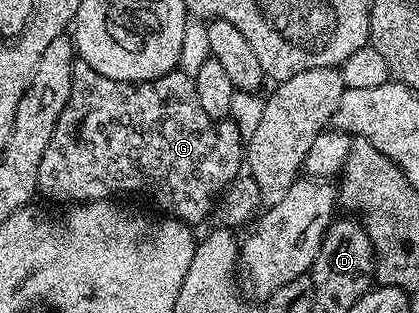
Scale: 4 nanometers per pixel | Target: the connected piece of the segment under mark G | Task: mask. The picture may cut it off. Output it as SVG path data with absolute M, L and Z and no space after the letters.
M76 58L73 65L73 77L69 89L69 99L65 101L65 109L61 109L61 117L57 117L57 125L53 129L53 137L49 137L49 145L45 154L41 156L41 165L37 169L37 188L40 196L47 199L56 199L62 205L78 205L92 203L98 199L111 199L119 197L122 191L136 191L139 195L148 195L157 206L160 207L164 216L177 219L188 225L196 225L211 211L211 202L215 194L226 192L228 187L240 178L241 168L245 163L245 141L240 137L237 125L230 118L220 119L218 122L211 119L201 107L197 99L197 89L194 88L195 80L180 69L170 71L168 75L162 75L156 79L150 79L144 83L126 83L105 77L97 73L84 59Z

